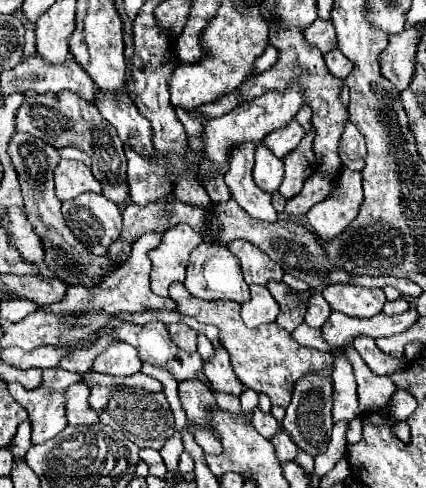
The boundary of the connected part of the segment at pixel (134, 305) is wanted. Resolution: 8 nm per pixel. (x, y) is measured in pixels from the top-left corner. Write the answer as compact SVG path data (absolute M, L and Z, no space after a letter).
M145 233L141 235L135 245L133 245L133 257L121 265L113 275L107 275L105 279L97 281L93 287L85 285L73 285L67 289L67 295L63 301L53 303L53 305L43 305L39 307L41 311L53 311L55 315L65 315L65 313L91 313L91 311L107 311L107 313L139 313L139 311L155 311L155 309L175 309L175 303L169 297L157 297L149 289L149 271L151 263L147 259L147 253L155 249L161 241L161 233Z

